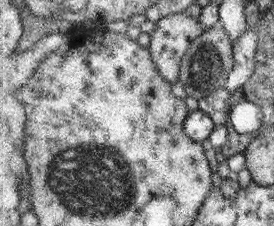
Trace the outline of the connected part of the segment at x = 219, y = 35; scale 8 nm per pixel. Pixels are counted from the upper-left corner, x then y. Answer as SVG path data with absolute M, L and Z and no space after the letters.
M220 23L192 42L182 60L182 72L178 79L185 85L188 95L199 100L208 97L214 90L227 88L228 77L235 64L235 41Z

